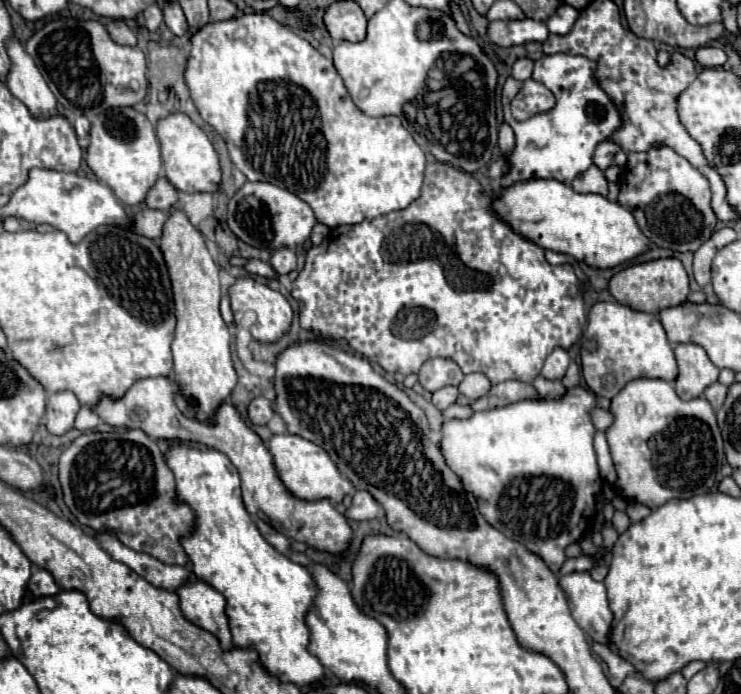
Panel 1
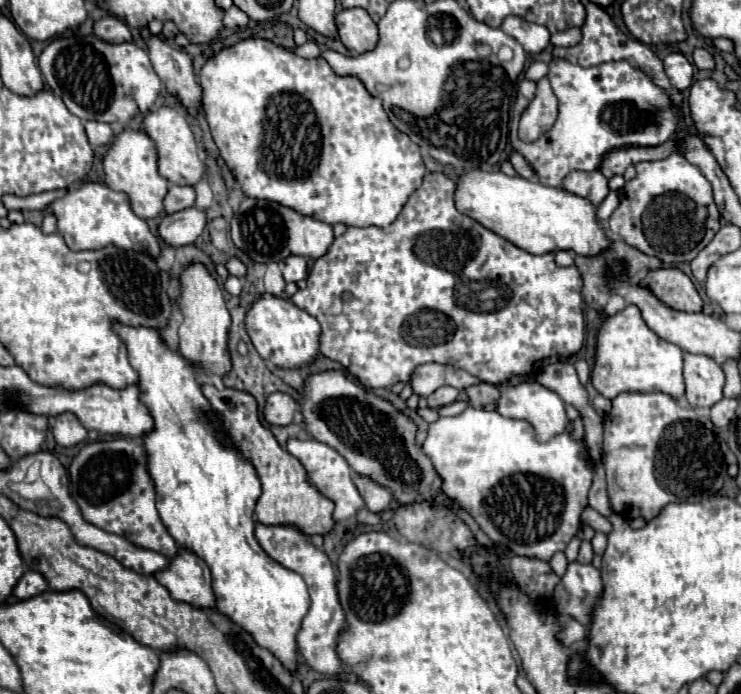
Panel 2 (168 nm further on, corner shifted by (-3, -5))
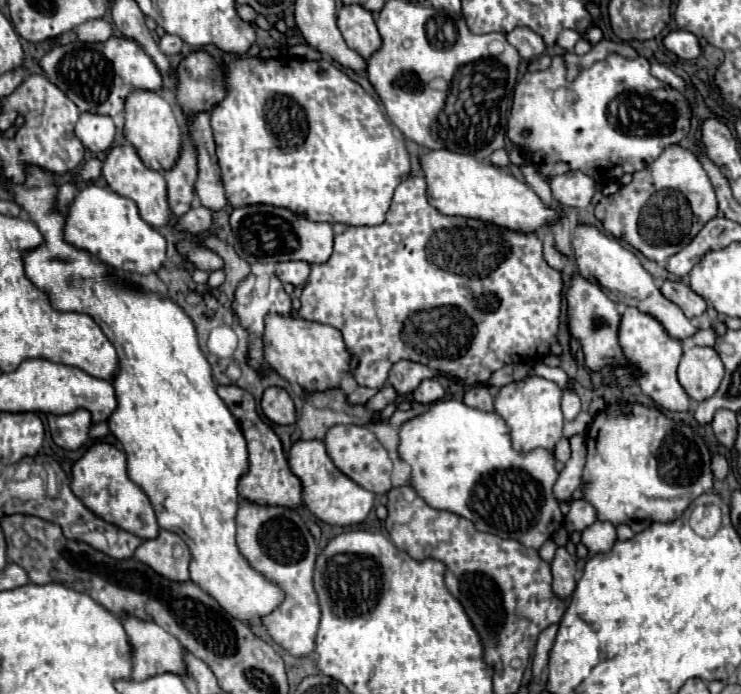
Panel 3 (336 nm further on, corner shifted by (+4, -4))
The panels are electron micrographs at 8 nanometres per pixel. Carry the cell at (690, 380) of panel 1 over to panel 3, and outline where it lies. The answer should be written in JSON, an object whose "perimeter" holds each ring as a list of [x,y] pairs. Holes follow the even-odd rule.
{"perimeter":[[[691,346],[683,352],[677,378],[693,402],[705,402],[719,390],[723,372],[723,362],[713,348]]]}

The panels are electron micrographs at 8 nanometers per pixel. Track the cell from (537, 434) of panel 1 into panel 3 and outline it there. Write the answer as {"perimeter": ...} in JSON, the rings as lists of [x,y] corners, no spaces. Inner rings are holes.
{"perimeter":[[[459,400],[435,402],[425,414],[403,424],[399,456],[411,466],[413,488],[429,506],[437,510],[455,512],[475,524],[477,530],[495,534],[499,538],[519,540],[523,546],[539,550],[545,540],[553,538],[563,514],[559,502],[553,496],[553,484],[557,480],[555,456],[551,450],[537,448],[533,452],[517,452],[511,444],[509,426],[497,412],[485,412],[471,408]]]}

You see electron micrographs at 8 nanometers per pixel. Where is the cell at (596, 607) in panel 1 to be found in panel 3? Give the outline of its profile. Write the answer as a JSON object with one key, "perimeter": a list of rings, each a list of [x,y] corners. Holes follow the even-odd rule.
{"perimeter":[[[557,548],[555,558],[551,562],[551,572],[553,572],[553,592],[555,592],[555,596],[561,598],[561,600],[567,600],[577,586],[575,558],[565,548]]]}

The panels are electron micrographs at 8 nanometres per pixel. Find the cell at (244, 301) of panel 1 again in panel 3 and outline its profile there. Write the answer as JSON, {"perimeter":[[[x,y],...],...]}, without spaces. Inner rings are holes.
{"perimeter":[[[267,314],[263,330],[265,362],[285,380],[299,384],[303,390],[327,390],[339,386],[341,378],[351,372],[351,356],[345,350],[341,332],[321,322],[309,322],[295,316]]]}

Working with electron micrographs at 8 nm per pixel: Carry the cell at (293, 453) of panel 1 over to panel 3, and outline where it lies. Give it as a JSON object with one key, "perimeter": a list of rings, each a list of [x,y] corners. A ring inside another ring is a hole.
{"perimeter":[[[297,440],[289,450],[289,466],[303,482],[303,500],[307,508],[323,522],[333,526],[351,526],[365,520],[369,510],[375,506],[375,494],[361,488],[349,480],[327,454],[327,448],[321,440]]]}

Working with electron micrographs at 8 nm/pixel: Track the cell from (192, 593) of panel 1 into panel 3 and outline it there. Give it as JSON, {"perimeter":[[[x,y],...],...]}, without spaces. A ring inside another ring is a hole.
{"perimeter":[[[161,530],[155,540],[145,540],[137,552],[135,558],[149,568],[153,568],[159,576],[173,580],[173,582],[187,582],[189,580],[189,564],[191,564],[191,552],[187,544],[173,532]],[[175,546],[183,548],[181,560],[175,560],[173,550]]]}

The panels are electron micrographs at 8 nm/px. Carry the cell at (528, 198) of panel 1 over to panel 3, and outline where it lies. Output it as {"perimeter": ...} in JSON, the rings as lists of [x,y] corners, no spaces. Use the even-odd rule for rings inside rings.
{"perimeter":[[[433,150],[421,156],[423,172],[429,186],[429,202],[447,216],[465,216],[483,222],[491,222],[495,226],[531,234],[539,228],[545,228],[559,220],[557,210],[547,206],[531,186],[523,180],[517,180],[509,172],[499,170],[491,164],[481,164],[469,154],[453,154],[449,150]]]}

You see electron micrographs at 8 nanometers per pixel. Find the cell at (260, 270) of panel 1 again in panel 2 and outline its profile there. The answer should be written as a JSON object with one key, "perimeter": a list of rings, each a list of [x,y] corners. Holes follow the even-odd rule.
{"perimeter":[[[232,257],[232,259],[226,261],[226,269],[228,269],[230,275],[240,277],[240,279],[246,275],[246,267],[244,267],[244,263],[242,263],[240,259],[236,259],[236,257]]]}

